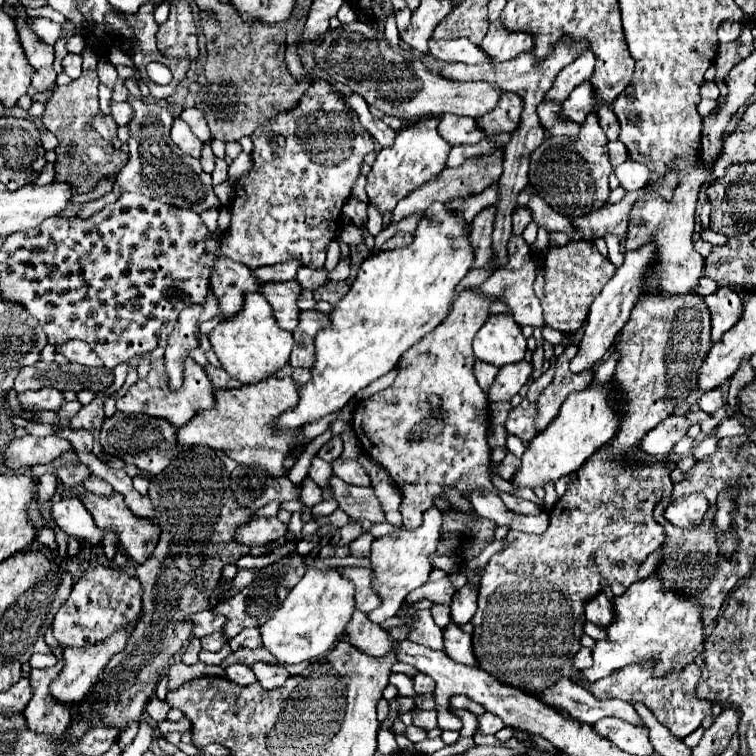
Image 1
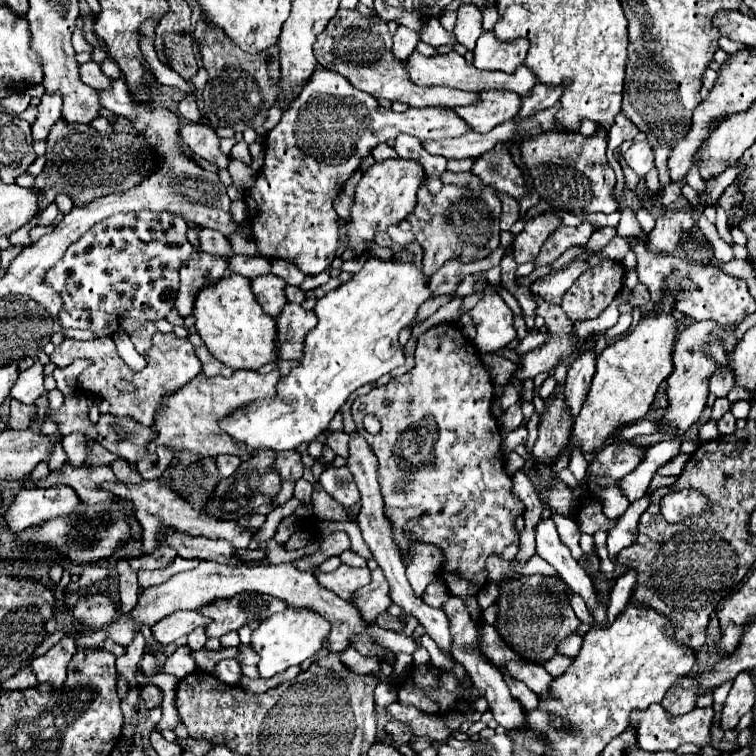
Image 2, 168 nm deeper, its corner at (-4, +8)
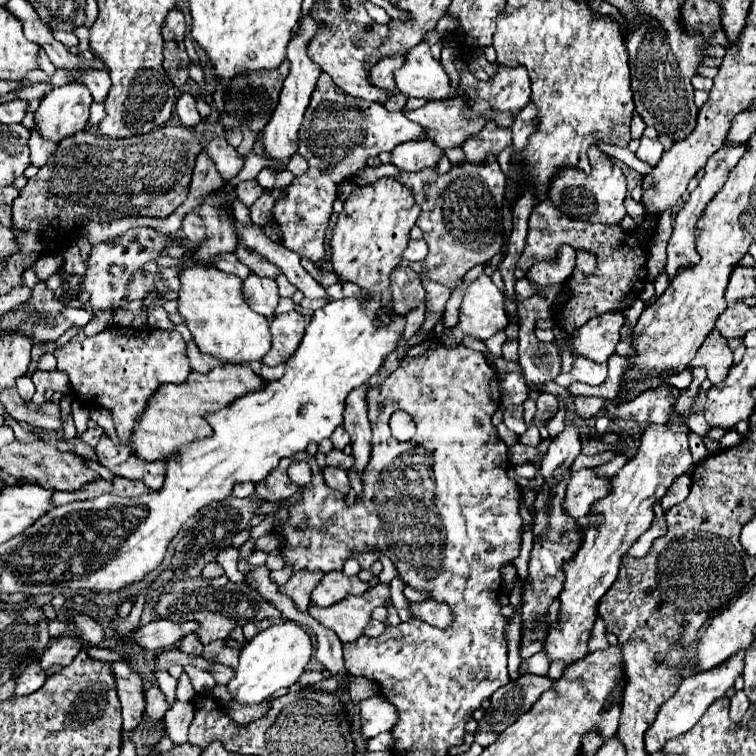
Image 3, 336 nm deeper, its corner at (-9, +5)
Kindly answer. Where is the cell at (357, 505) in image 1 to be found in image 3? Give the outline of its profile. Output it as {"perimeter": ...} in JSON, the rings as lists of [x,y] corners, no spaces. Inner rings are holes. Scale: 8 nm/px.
{"perimeter":[[[325,467],[323,469],[323,475],[325,475],[325,481],[331,489],[335,491],[341,491],[341,493],[349,493],[351,485],[349,485],[349,477],[347,477],[347,471],[345,469],[339,469],[339,467]]]}

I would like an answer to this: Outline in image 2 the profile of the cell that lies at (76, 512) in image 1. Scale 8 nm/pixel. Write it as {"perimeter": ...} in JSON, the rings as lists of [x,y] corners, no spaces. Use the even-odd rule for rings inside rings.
{"perimeter":[[[70,486],[52,488],[24,488],[16,494],[4,520],[14,532],[22,532],[28,526],[42,524],[50,518],[66,516],[80,504],[80,498]]]}

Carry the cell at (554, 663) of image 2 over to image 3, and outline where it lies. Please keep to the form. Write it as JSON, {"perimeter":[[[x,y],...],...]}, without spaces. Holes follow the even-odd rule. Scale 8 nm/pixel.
{"perimeter":[[[523,675],[515,681],[503,685],[491,695],[491,707],[477,721],[477,731],[493,731],[501,733],[507,725],[513,725],[523,709],[531,709],[533,703],[553,685],[551,679],[539,675]]]}

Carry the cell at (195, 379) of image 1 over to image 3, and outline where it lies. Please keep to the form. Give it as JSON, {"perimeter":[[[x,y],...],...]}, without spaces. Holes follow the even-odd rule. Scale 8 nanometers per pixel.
{"perimeter":[[[109,327],[93,337],[87,337],[83,333],[75,335],[69,343],[55,349],[57,357],[57,369],[65,371],[71,379],[71,387],[75,395],[85,403],[99,403],[101,407],[109,409],[115,421],[115,429],[119,439],[129,441],[133,423],[139,417],[139,411],[143,411],[143,405],[147,403],[147,397],[155,393],[155,389],[161,383],[183,383],[187,375],[191,373],[187,355],[185,355],[185,341],[177,331],[159,331],[159,329],[131,329],[131,327]]]}

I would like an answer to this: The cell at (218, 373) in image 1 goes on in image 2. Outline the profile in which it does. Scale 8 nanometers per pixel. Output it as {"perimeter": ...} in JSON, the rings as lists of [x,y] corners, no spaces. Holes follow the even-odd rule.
{"perimeter":[[[206,346],[196,348],[196,356],[200,358],[200,362],[202,362],[202,370],[204,370],[206,376],[218,376],[218,374],[222,372],[224,364],[218,362],[216,358],[212,358],[212,354],[206,350]]]}

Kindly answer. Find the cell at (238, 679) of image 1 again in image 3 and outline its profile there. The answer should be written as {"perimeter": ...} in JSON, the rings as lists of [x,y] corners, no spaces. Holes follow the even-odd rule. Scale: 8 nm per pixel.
{"perimeter":[[[213,663],[213,667],[211,667],[211,675],[213,675],[213,679],[215,679],[217,683],[221,683],[221,685],[227,685],[227,681],[231,679],[231,673],[233,673],[233,669],[227,667],[227,665]]]}

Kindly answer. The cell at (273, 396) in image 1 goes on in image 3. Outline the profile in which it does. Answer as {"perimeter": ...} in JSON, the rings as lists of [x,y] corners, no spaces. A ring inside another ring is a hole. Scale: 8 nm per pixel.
{"perimeter":[[[221,365],[211,369],[209,373],[191,371],[187,381],[181,385],[159,385],[159,389],[147,399],[145,411],[135,421],[135,429],[131,435],[133,451],[143,461],[167,461],[175,455],[179,445],[187,441],[195,441],[211,435],[211,427],[203,419],[205,413],[213,413],[217,409],[227,407],[237,397],[251,393],[263,387],[263,379],[255,375],[247,365]]]}

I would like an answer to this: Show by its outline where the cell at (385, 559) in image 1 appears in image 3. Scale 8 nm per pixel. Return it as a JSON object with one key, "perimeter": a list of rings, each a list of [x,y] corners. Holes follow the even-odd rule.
{"perimeter":[[[377,585],[375,589],[369,589],[363,597],[345,597],[343,601],[325,609],[311,605],[309,615],[317,619],[323,627],[335,631],[341,643],[353,643],[371,621],[371,611],[379,605],[385,605],[387,599],[389,587]]]}

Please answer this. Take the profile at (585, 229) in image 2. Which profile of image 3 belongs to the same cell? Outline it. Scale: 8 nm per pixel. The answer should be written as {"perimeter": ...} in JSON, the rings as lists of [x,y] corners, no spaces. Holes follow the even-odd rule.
{"perimeter":[[[563,245],[559,251],[559,261],[555,265],[545,261],[535,263],[527,273],[527,279],[541,293],[551,285],[561,285],[563,281],[567,281],[571,271],[573,271],[573,249],[569,245]]]}

